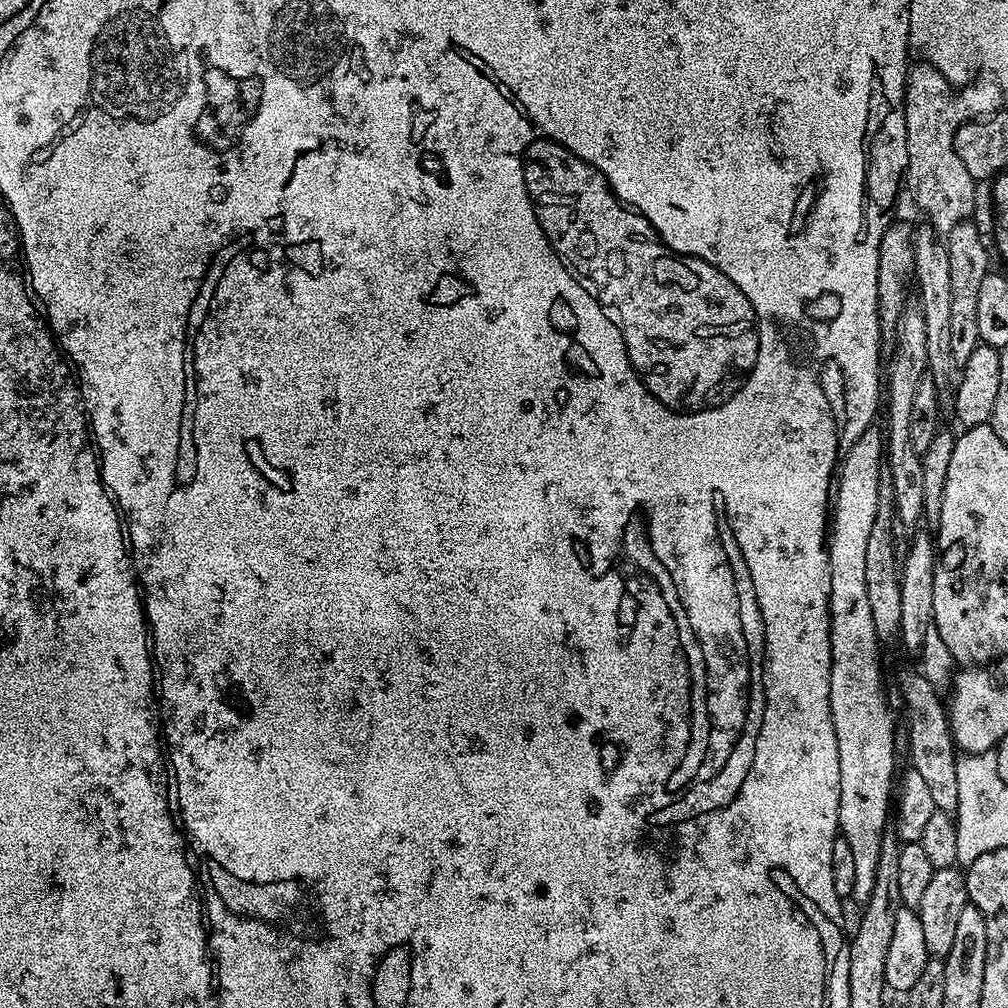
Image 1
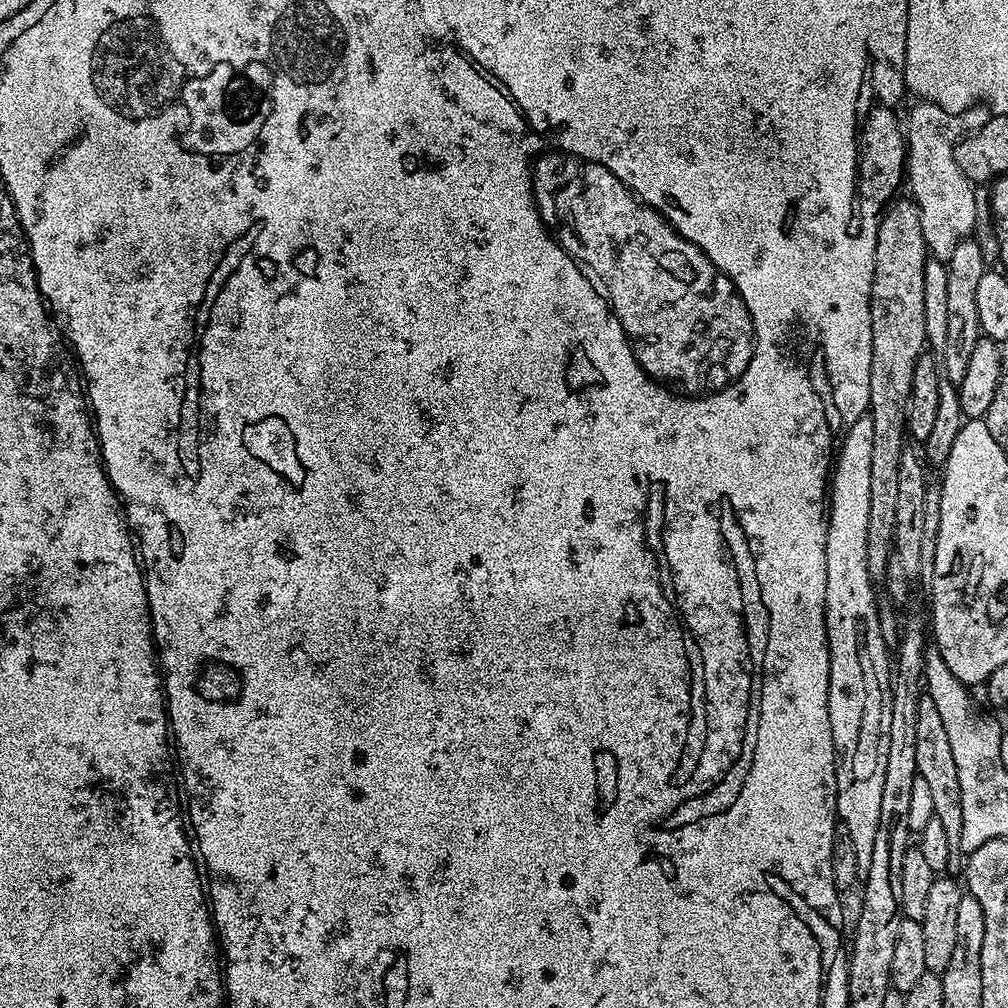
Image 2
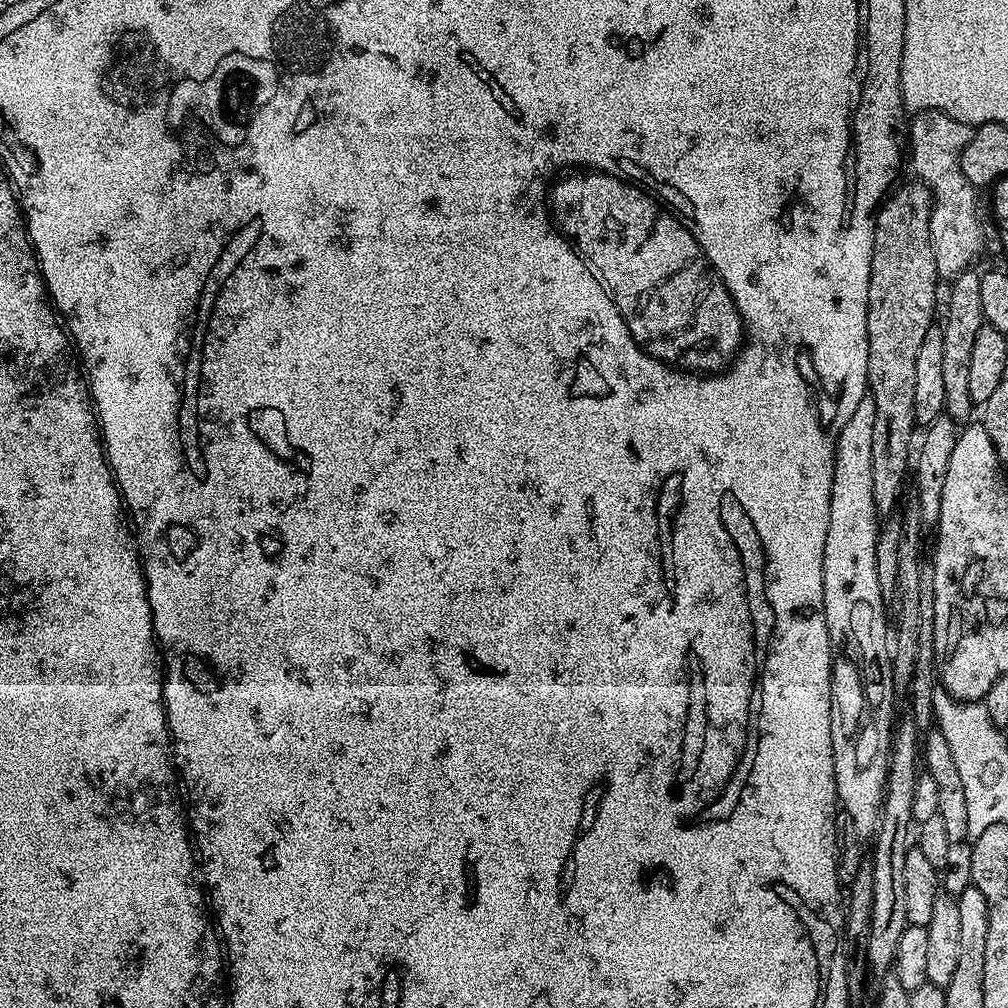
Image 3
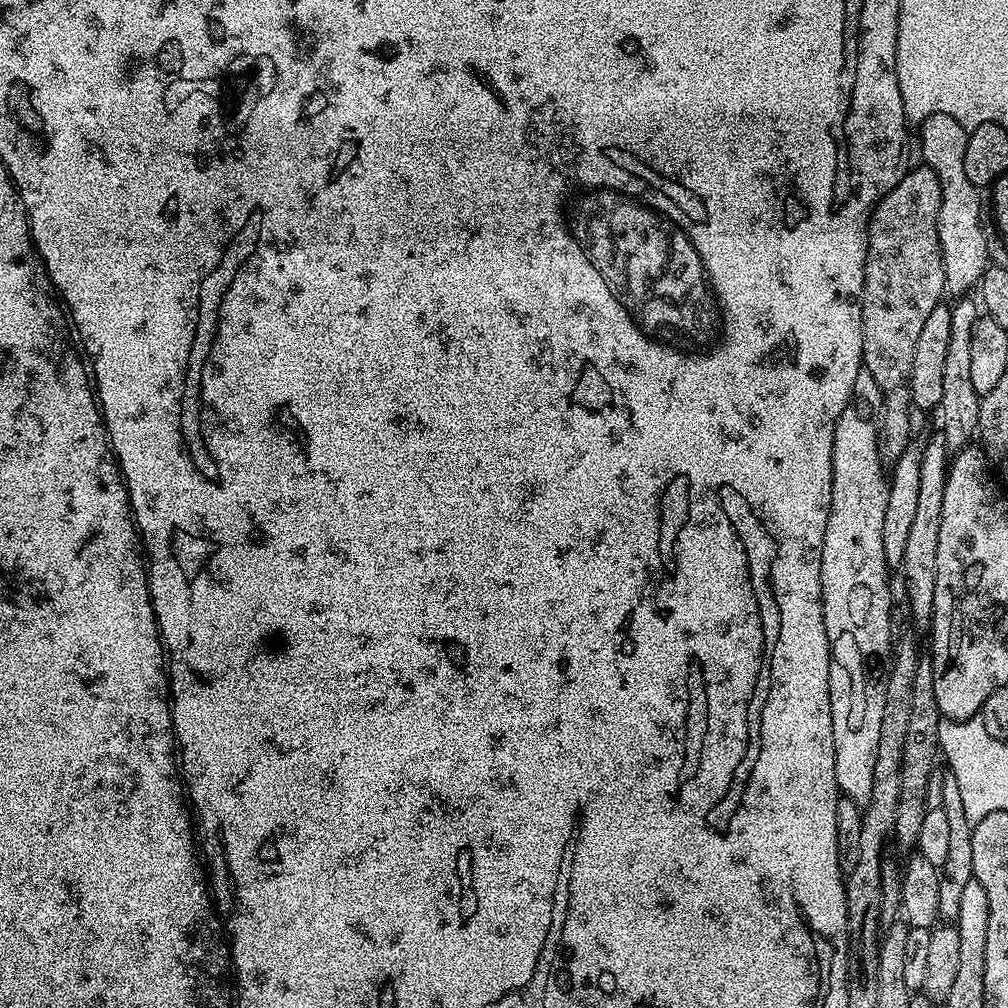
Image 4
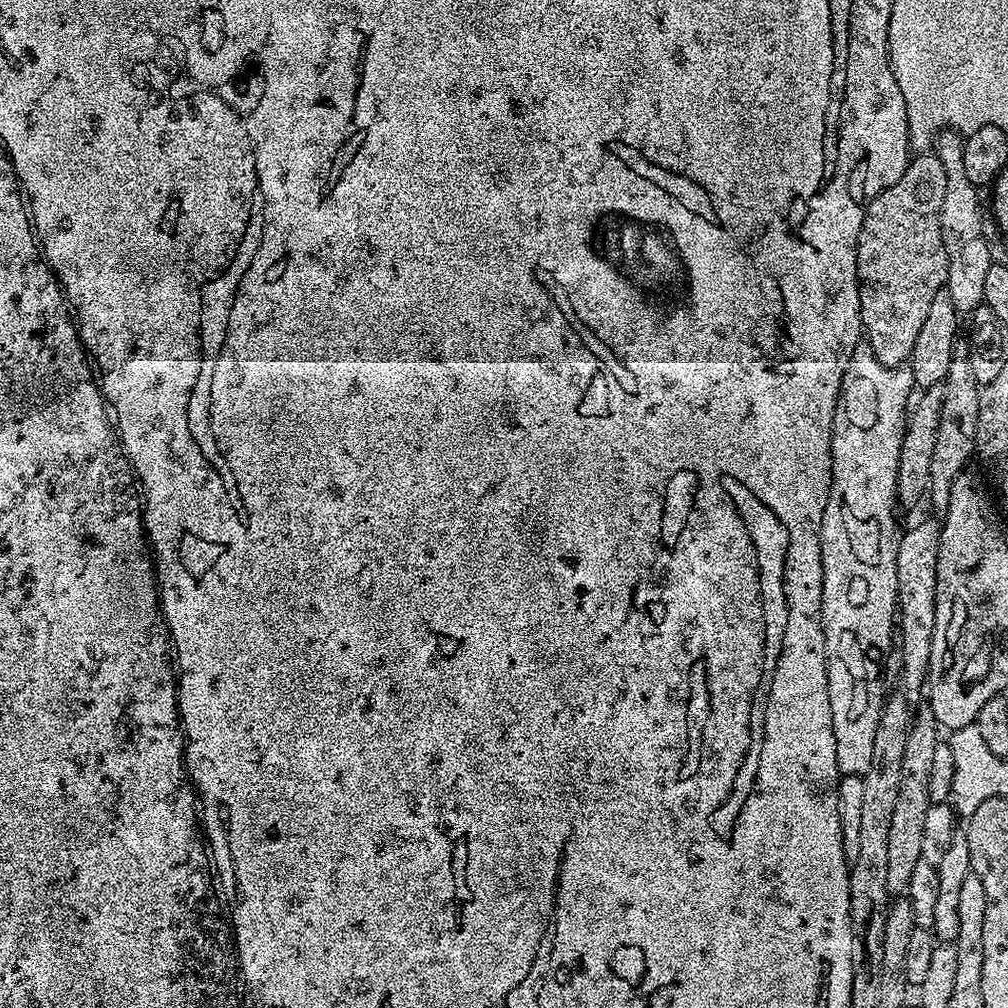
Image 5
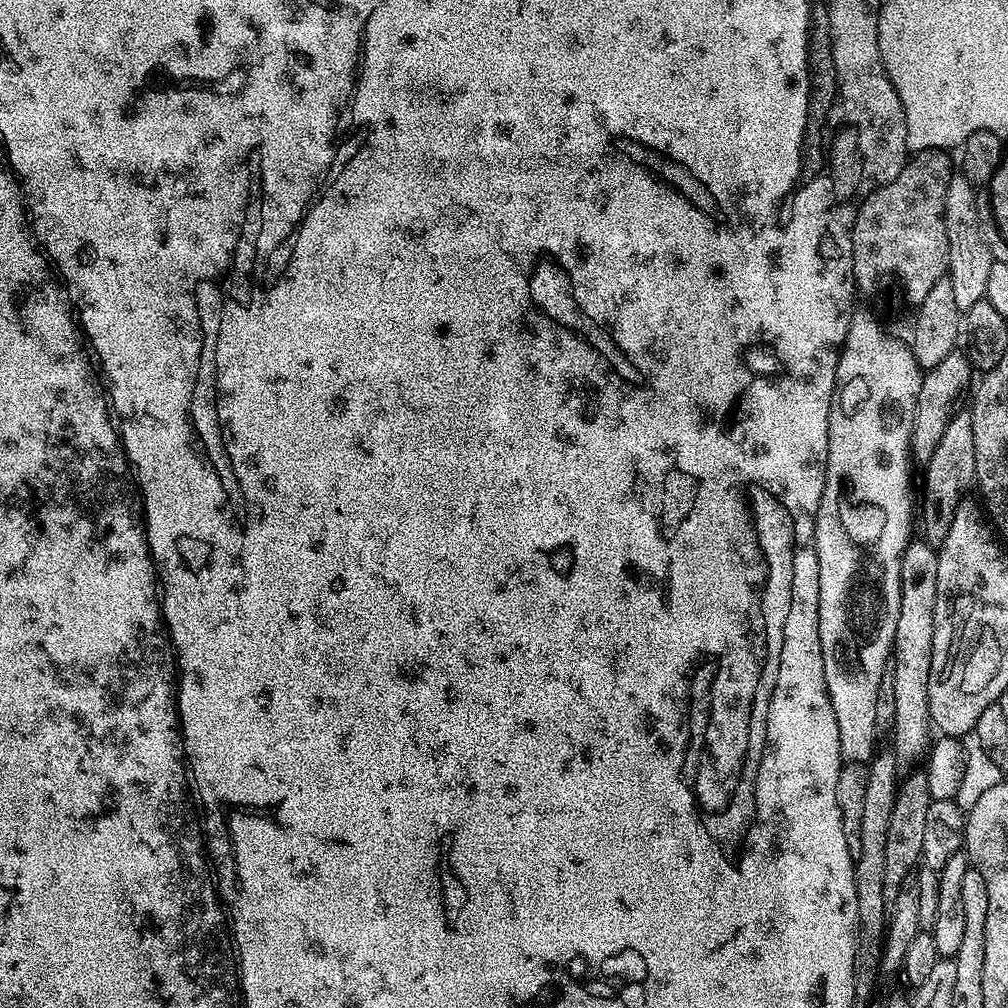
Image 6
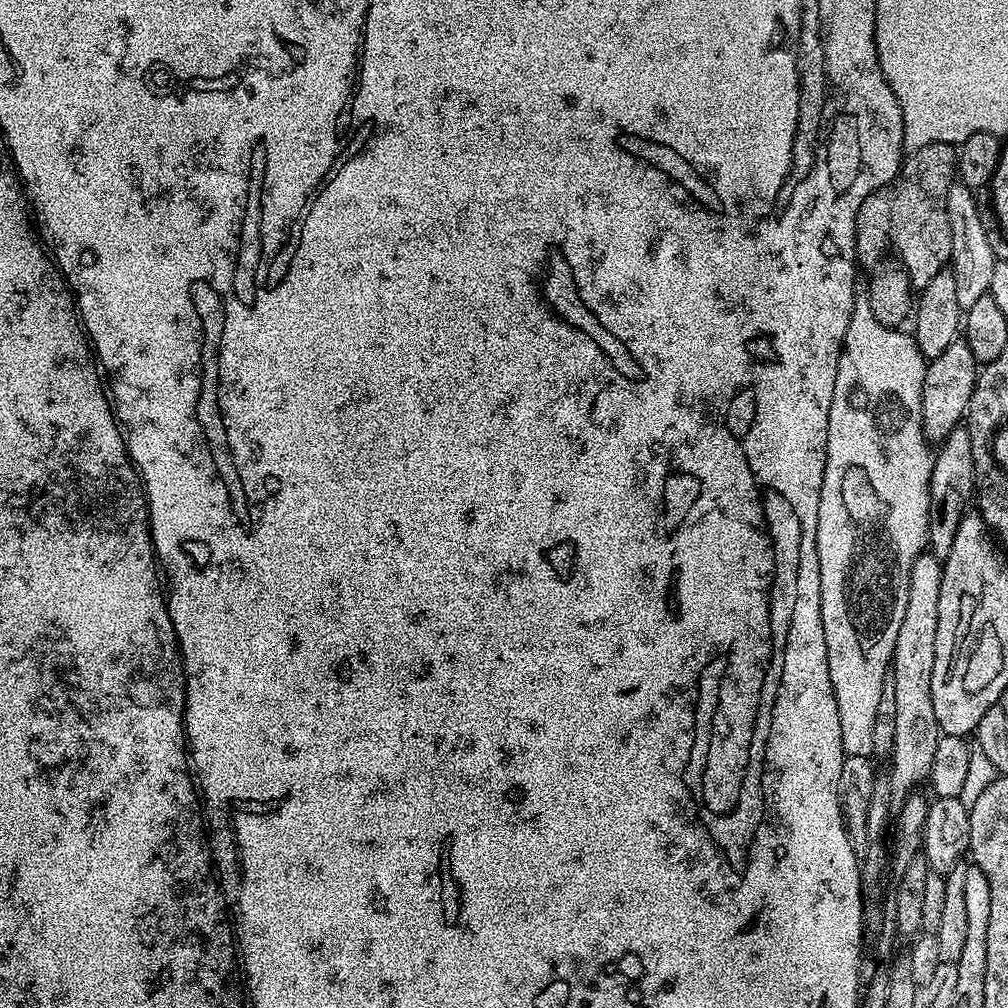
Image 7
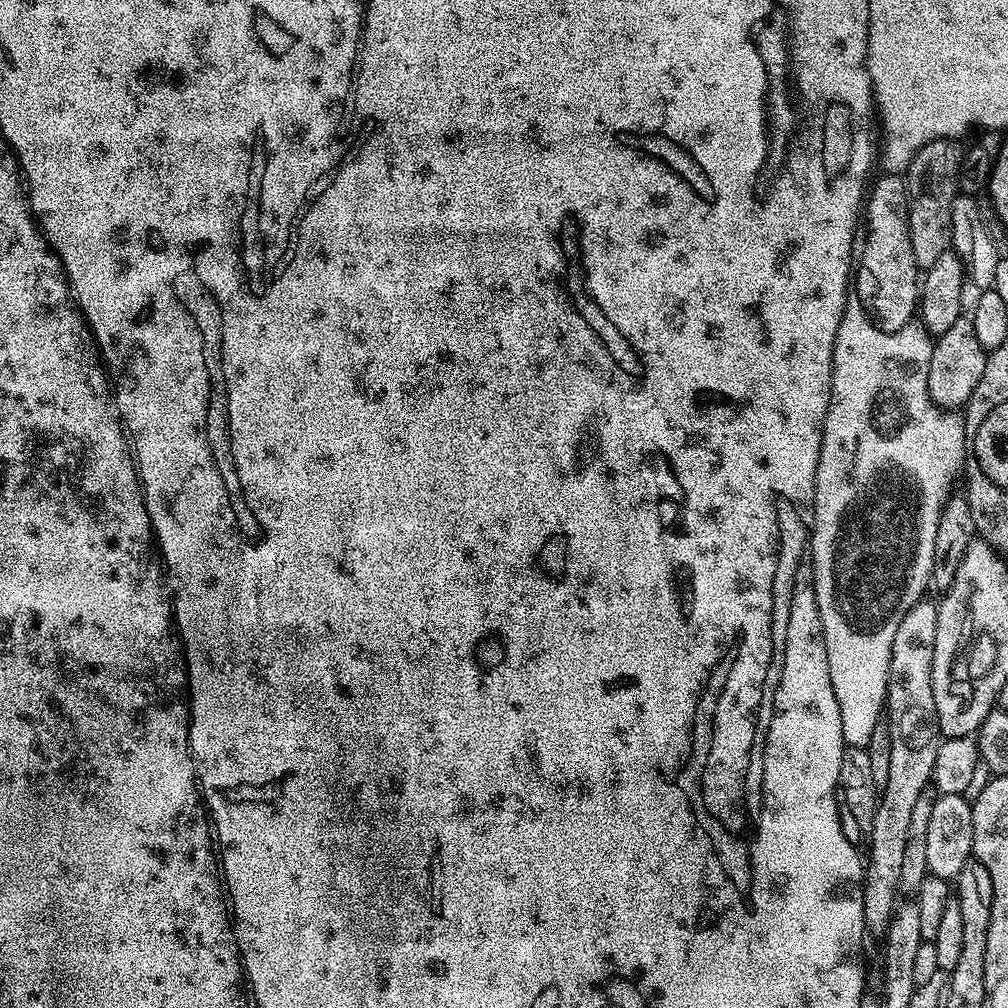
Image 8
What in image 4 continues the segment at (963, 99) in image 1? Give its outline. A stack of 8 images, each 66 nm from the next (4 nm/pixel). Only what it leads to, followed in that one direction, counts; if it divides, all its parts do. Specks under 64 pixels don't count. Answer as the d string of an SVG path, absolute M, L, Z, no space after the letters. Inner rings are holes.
M932 114L920 125L920 156L923 163L934 174L938 174L938 182L942 186L942 206L938 214L938 238L942 250L942 266L944 267L944 287L947 295L952 298L964 298L968 292L979 285L984 272L990 266L988 251L986 250L986 238L982 235L982 210L980 210L981 193L966 178L966 142L968 141L969 129L959 124L950 114Z

